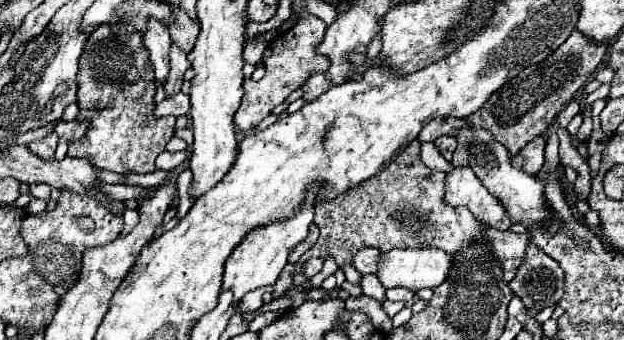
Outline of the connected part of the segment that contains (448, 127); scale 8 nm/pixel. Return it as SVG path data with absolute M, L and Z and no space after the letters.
M575 29L569 35L569 39L551 57L547 57L539 65L533 65L533 67L527 67L525 71L521 71L515 79L511 79L507 85L503 85L503 89L495 91L491 95L491 99L487 101L487 105L483 105L479 111L475 111L467 119L465 117L463 119L437 117L437 119L429 121L429 125L419 133L419 141L435 141L437 137L443 137L443 135L457 135L457 131L463 129L465 123L469 123L473 129L487 129L493 135L493 139L503 143L513 157L529 141L543 135L551 127L551 123L555 121L555 117L563 109L563 105L567 105L573 99L573 95L595 73L597 65L605 57L605 49L607 49L607 45L595 45L595 43L587 41Z

